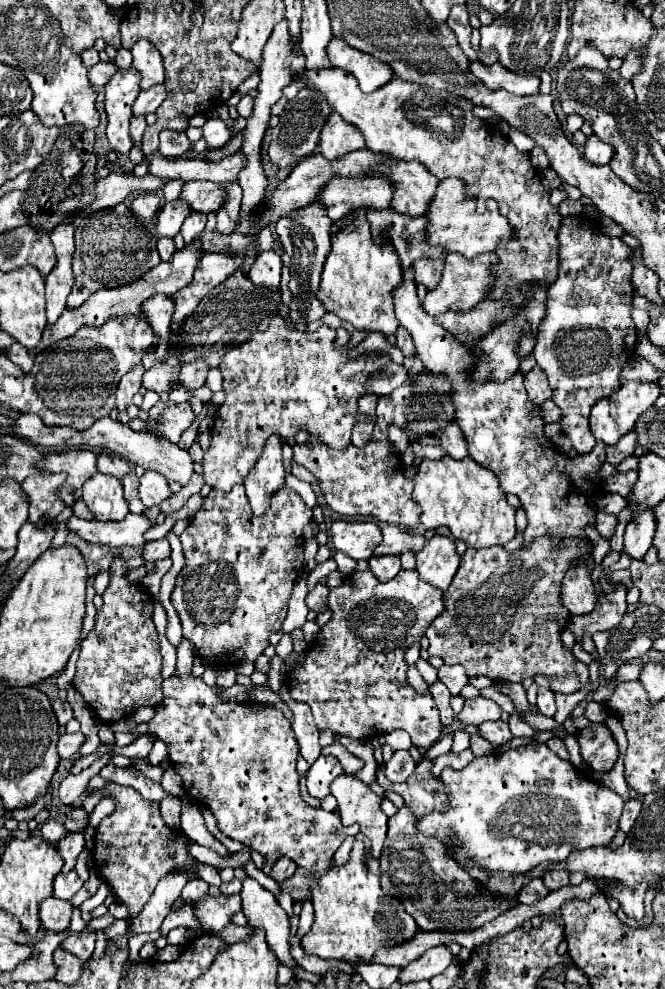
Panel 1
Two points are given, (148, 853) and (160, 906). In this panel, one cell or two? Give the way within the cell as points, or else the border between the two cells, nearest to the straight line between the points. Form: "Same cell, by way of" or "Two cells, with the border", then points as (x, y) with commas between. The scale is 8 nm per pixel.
Two cells, with the border (131, 918), (137, 917), (140, 910), (143, 910), (143, 907), (149, 902), (156, 886), (163, 877), (174, 872), (181, 872), (186, 873), (188, 880)

